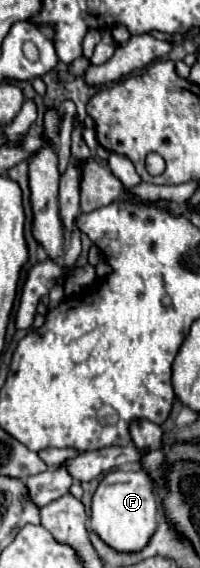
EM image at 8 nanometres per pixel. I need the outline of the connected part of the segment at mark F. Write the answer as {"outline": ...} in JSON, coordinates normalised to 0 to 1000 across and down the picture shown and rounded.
{"outline":[[[565,827],[495,849],[455,887],[455,930],[585,972],[705,968],[785,930],[785,863],[735,827]]]}

